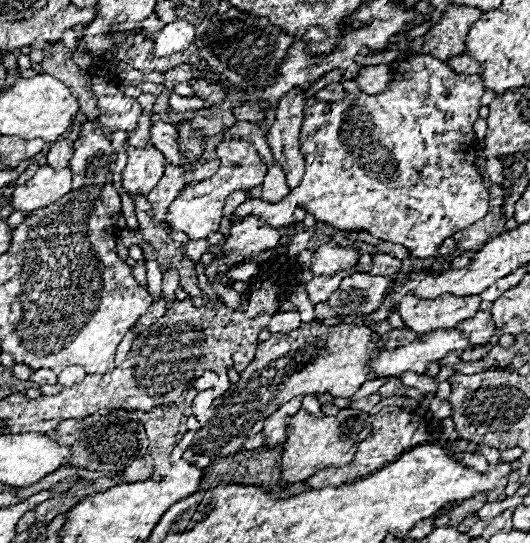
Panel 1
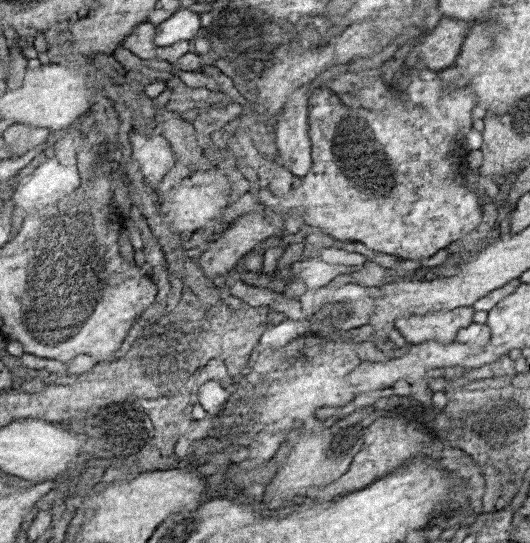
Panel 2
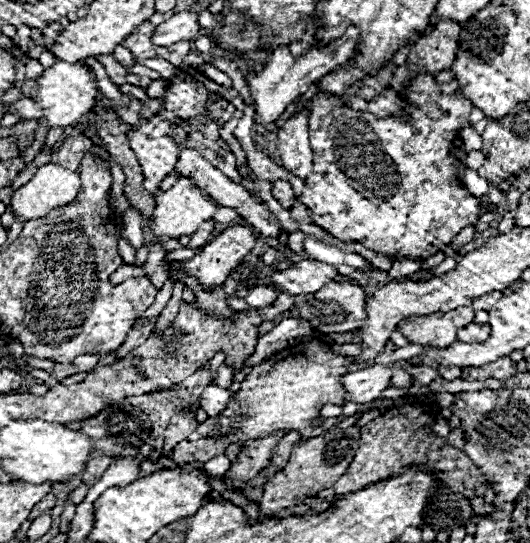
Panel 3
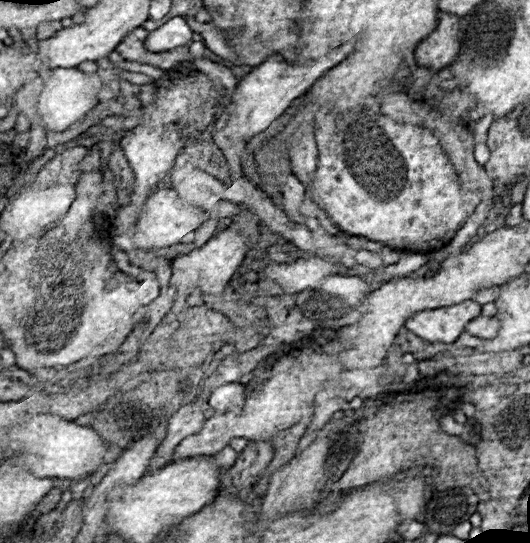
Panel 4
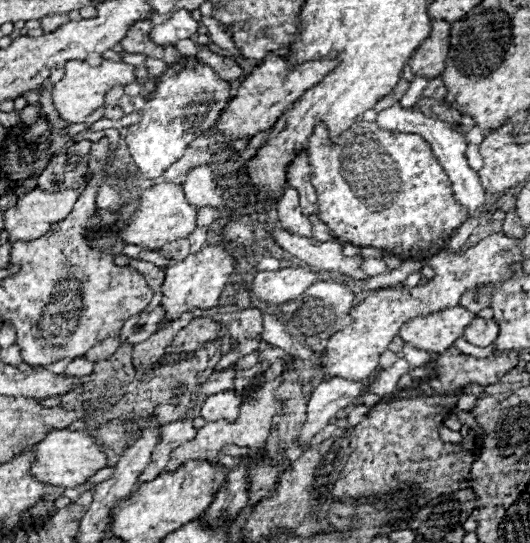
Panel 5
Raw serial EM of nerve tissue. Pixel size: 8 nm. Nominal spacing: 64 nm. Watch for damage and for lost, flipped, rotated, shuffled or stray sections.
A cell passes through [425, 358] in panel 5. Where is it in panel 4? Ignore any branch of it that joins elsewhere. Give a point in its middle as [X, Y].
[416, 343]

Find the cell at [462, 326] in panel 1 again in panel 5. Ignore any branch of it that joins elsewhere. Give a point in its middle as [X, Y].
[483, 333]

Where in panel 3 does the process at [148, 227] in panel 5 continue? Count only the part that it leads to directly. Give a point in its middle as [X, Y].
[181, 211]

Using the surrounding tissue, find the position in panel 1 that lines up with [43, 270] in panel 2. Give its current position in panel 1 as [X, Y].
[37, 281]

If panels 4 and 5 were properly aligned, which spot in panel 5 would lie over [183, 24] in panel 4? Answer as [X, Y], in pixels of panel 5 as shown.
[189, 18]

